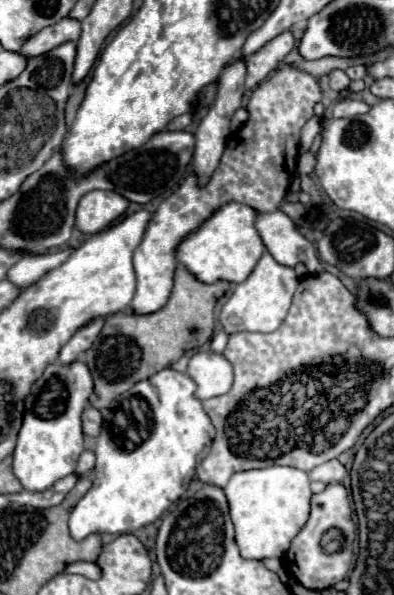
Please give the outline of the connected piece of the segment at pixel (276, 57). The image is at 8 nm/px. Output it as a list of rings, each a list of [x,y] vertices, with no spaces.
[[[283,32],[275,36],[271,42],[267,42],[261,50],[257,50],[253,56],[247,60],[247,80],[245,88],[255,88],[261,80],[265,80],[277,66],[285,60],[285,56],[293,50],[295,46],[295,36],[293,32]]]

